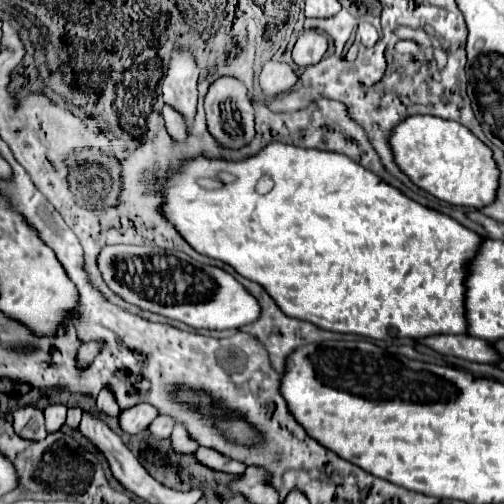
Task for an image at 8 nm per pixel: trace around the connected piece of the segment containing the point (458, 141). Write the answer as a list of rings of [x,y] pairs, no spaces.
[[[410,116],[390,132],[390,148],[398,168],[422,190],[438,200],[482,208],[496,198],[498,166],[490,148],[482,144],[460,122],[448,122],[436,116]]]

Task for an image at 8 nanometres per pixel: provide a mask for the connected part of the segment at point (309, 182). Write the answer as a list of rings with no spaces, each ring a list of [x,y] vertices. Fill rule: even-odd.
[[[270,142],[266,148],[262,148],[258,154],[230,162],[220,158],[208,158],[208,156],[196,156],[180,162],[178,166],[170,168],[170,174],[166,180],[162,180],[162,204],[158,206],[164,220],[168,220],[176,232],[202,256],[220,260],[224,264],[230,264],[240,276],[258,282],[278,304],[278,308],[298,320],[306,320],[316,324],[318,328],[342,332],[342,334],[358,334],[372,340],[394,340],[394,338],[424,338],[432,334],[466,334],[466,318],[464,318],[464,278],[466,278],[466,264],[470,258],[478,252],[480,236],[464,226],[460,226],[454,218],[444,216],[436,210],[424,208],[418,202],[406,198],[398,188],[382,182],[378,176],[362,168],[360,164],[354,164],[348,156],[336,154],[336,152],[324,152],[324,150],[306,150],[290,144]],[[262,176],[272,178],[272,190],[266,194],[260,194],[256,190]]]

